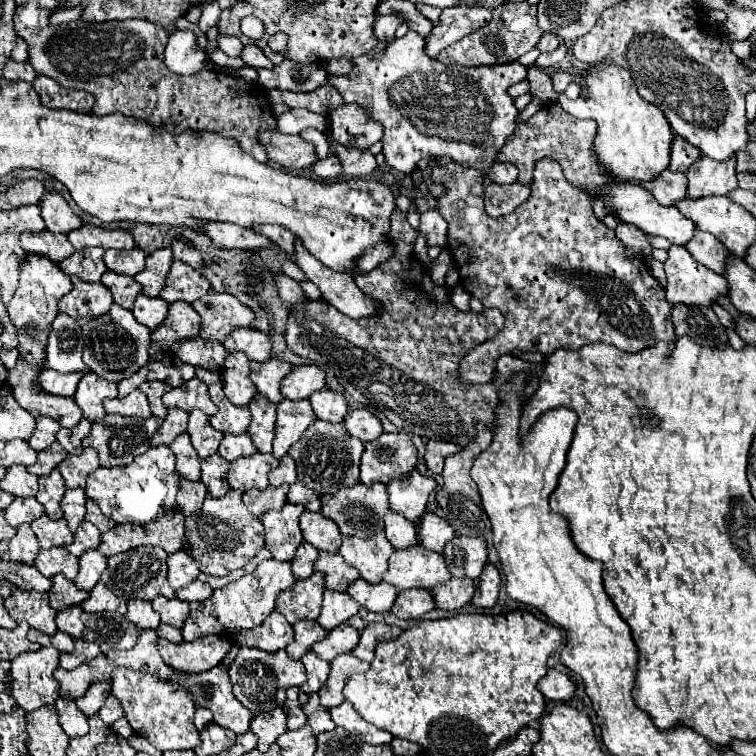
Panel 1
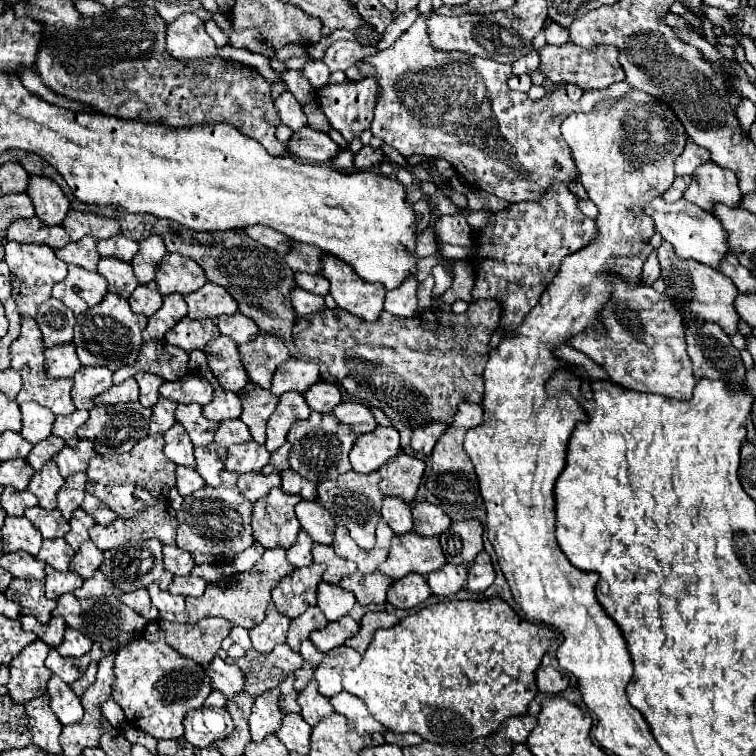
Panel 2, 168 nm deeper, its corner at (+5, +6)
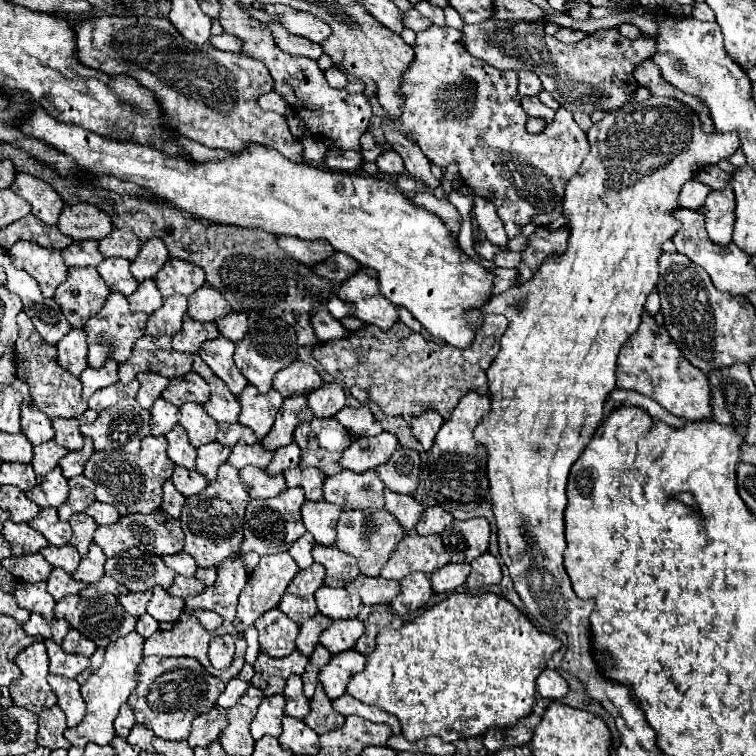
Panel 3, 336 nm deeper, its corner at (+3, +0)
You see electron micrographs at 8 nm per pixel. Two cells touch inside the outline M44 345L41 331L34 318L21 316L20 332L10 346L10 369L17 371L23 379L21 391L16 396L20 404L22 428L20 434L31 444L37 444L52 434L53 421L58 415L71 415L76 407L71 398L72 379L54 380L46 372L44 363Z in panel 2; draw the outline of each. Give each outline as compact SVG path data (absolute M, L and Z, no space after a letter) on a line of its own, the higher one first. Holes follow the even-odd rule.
M21 316L20 332L10 346L10 369L17 371L23 379L21 391L16 396L18 404L25 402L38 403L46 409L50 409L55 416L71 415L76 410L76 407L71 398L71 389L74 382L72 379L54 380L54 377L49 377L46 372L44 363L44 345L41 331L34 318Z
M25 402L20 404L22 428L20 434L31 444L37 444L52 434L53 421L56 416L50 409L38 403Z

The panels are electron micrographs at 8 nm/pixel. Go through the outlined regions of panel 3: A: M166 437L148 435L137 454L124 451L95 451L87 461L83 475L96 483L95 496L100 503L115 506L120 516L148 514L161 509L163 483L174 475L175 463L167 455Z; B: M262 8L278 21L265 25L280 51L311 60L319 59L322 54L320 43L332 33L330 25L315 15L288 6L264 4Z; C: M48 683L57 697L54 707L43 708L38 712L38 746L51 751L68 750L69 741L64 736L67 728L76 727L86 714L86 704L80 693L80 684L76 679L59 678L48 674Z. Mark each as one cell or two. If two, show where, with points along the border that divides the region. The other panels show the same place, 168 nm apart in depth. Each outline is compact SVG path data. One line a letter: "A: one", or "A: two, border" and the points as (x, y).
A: one
B: two, border (277, 22), (292, 34), (302, 36), (319, 44)
C: two, border (55, 704), (62, 710), (67, 727)

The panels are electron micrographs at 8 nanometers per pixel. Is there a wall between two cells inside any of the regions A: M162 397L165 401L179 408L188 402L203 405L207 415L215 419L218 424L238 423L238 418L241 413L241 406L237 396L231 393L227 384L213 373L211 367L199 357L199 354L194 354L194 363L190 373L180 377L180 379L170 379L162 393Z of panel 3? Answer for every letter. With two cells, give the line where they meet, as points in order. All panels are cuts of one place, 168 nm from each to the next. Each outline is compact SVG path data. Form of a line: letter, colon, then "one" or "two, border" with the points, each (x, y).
A: two, border (191, 370), (209, 388), (209, 398), (203, 405)

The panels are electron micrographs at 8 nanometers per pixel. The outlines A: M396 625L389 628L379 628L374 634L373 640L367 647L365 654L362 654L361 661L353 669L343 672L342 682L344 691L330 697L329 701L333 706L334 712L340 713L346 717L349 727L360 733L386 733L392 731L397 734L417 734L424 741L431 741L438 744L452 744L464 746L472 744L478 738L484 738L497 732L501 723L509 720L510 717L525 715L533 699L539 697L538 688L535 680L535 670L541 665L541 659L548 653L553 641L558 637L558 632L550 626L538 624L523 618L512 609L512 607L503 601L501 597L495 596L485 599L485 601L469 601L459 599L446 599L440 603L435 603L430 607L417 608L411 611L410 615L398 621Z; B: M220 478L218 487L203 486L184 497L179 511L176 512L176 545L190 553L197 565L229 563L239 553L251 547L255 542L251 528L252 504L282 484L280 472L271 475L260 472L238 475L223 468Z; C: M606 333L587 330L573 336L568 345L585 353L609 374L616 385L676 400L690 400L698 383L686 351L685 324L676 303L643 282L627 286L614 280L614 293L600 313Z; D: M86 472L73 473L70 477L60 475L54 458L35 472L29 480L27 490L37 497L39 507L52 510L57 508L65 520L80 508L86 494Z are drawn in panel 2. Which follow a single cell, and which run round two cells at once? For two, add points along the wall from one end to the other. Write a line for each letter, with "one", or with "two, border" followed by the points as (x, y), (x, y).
A: two, border (344, 690), (358, 696), (372, 716), (388, 729)
B: two, border (238, 475), (238, 489), (251, 504)
C: one
D: two, border (65, 478), (63, 484), (56, 492), (56, 507)

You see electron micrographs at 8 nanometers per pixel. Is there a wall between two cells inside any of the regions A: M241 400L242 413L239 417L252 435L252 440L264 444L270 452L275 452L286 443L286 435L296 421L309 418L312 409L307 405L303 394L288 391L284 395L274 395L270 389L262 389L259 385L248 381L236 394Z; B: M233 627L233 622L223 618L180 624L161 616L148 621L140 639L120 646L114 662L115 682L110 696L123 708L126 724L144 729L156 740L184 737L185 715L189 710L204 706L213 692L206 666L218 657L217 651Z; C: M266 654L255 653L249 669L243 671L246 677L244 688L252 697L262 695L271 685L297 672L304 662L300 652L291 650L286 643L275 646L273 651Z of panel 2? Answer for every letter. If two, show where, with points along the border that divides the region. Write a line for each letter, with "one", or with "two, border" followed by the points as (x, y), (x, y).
A: two, border (280, 396), (278, 403), (266, 420), (264, 443)
B: two, border (141, 636), (148, 640), (163, 640), (205, 668)
C: one

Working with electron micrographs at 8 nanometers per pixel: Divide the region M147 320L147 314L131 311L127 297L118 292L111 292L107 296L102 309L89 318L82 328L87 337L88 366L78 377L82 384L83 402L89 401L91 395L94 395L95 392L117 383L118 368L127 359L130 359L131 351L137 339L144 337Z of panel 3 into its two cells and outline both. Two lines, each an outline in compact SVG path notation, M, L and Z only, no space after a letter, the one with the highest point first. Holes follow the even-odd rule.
M111 292L107 296L102 309L96 315L90 317L82 328L87 337L88 367L99 369L106 366L108 361L114 361L120 366L125 363L127 359L130 359L131 351L137 339L144 337L147 320L147 314L131 311L125 295Z
M114 361L106 362L106 366L99 369L87 366L78 377L82 384L83 402L89 401L91 395L94 395L95 392L117 383L119 366L120 365Z

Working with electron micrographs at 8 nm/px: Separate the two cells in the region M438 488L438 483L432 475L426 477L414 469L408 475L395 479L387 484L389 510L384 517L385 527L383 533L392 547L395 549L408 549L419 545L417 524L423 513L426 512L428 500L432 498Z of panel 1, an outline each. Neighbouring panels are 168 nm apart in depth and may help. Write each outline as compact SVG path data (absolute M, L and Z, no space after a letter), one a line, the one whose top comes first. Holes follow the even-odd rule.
M414 469L387 484L389 511L395 511L411 523L418 524L437 488L438 483L432 475L426 477Z
M389 510L384 517L384 523L383 533L394 550L408 549L414 545L419 545L417 524L411 523L399 513Z

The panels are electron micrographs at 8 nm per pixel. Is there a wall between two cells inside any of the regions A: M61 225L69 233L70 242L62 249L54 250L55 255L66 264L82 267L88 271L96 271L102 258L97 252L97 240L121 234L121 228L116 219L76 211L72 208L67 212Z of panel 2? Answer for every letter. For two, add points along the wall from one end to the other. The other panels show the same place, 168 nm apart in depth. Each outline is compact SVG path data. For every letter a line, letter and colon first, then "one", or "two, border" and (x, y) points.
A: two, border (96, 240), (91, 235), (85, 235), (78, 240), (70, 241)

